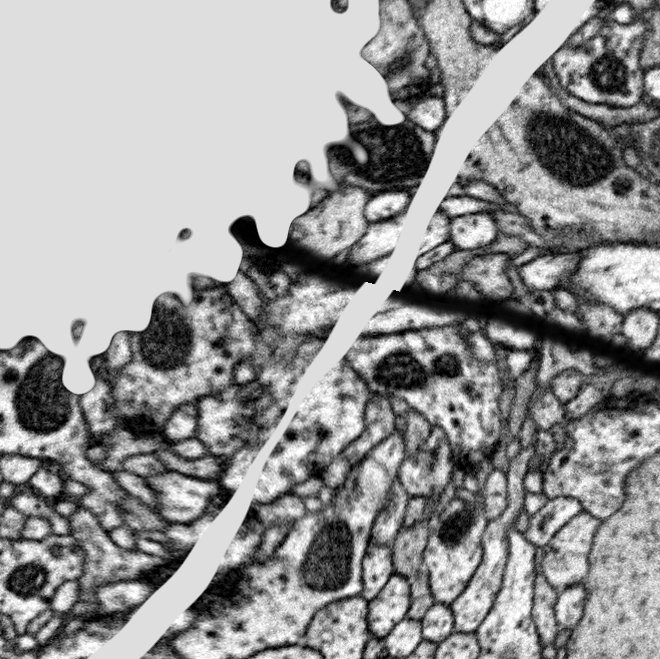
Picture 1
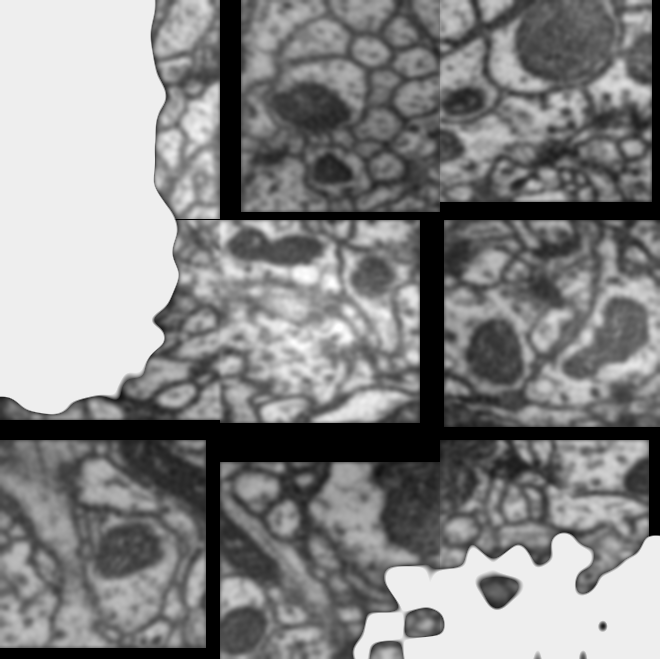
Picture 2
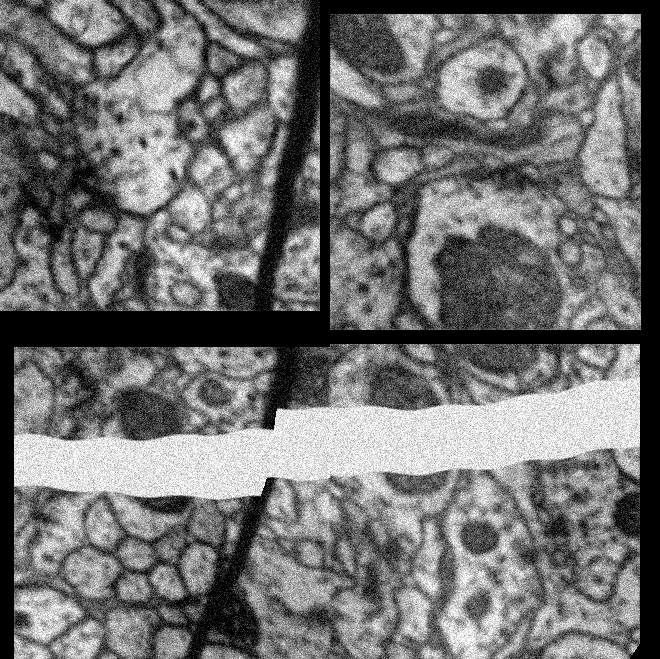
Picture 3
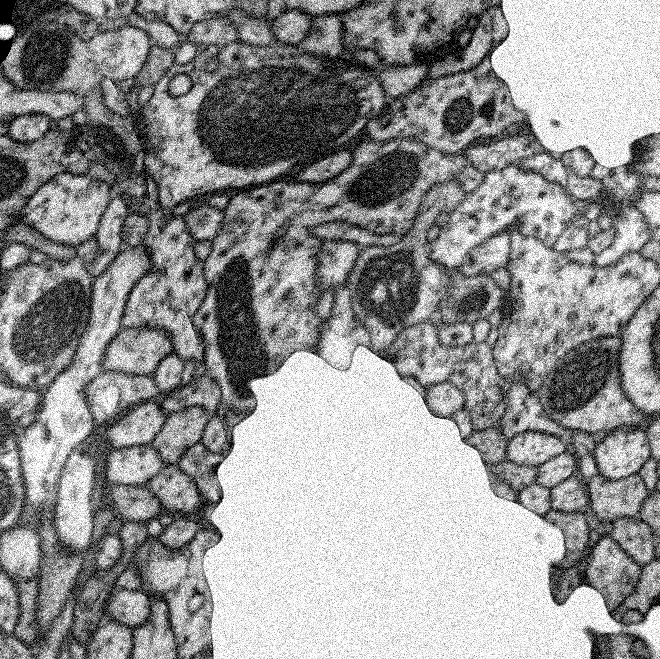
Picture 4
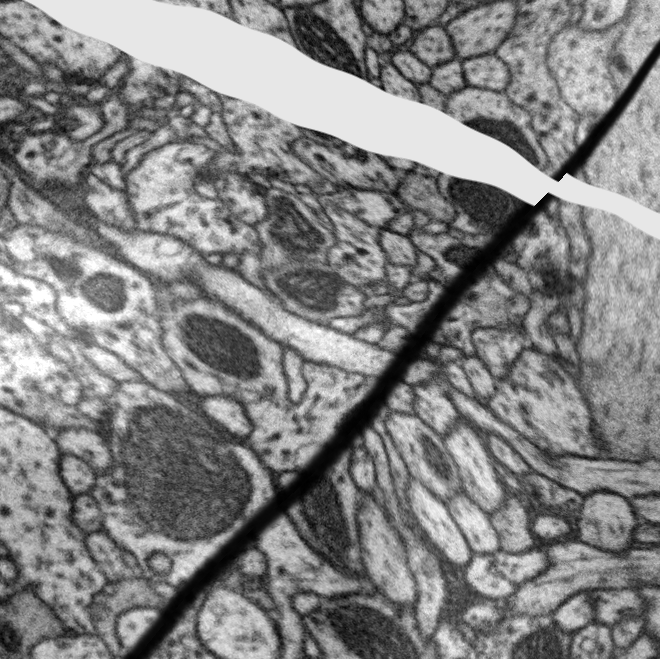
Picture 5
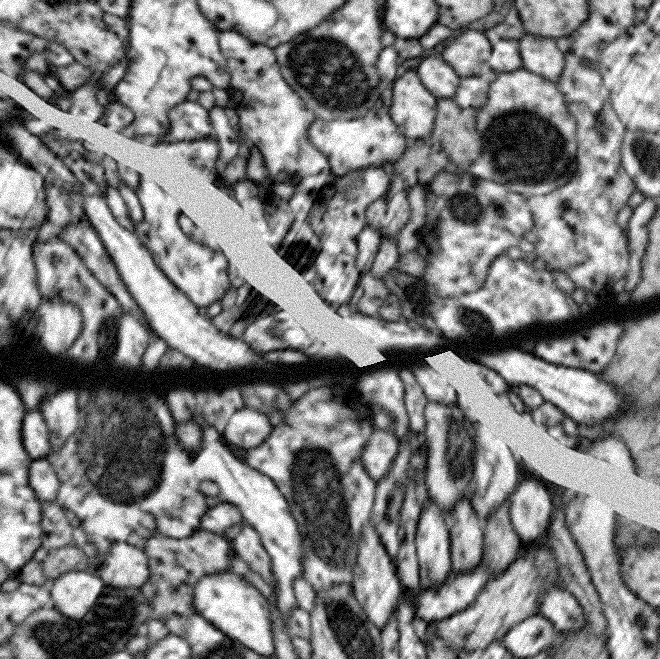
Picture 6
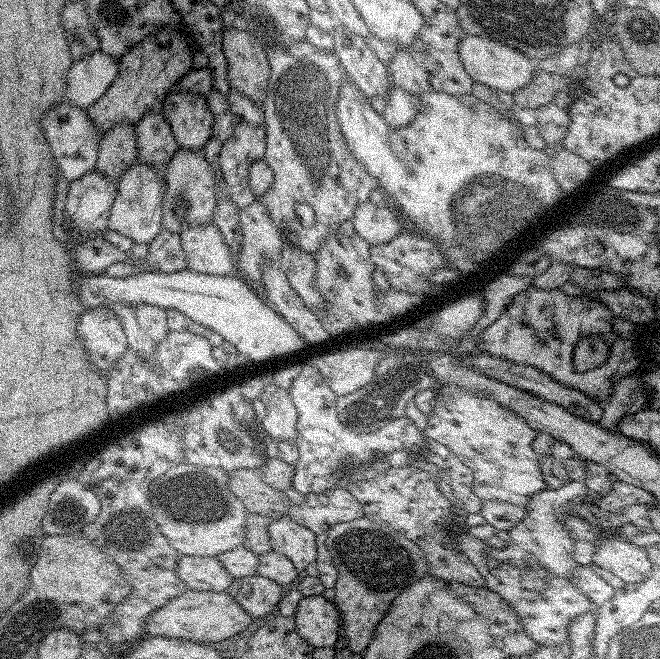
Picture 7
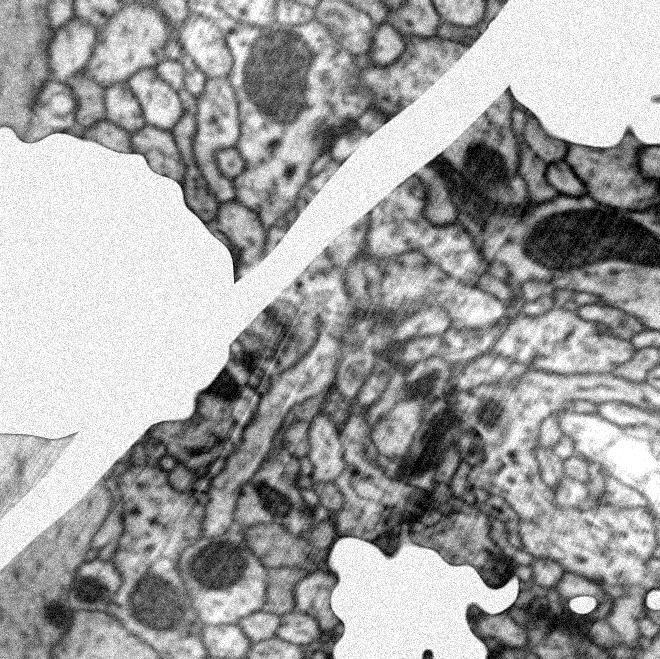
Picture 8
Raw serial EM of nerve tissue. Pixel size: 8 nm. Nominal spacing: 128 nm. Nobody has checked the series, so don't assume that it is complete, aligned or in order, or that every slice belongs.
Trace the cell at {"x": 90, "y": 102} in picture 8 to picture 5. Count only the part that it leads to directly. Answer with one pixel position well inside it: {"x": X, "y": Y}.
{"x": 513, "y": 530}

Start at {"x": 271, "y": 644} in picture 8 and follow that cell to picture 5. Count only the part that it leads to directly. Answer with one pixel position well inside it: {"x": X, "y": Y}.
{"x": 434, "y": 46}

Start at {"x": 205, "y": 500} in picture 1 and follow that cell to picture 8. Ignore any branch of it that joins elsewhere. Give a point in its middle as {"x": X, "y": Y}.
{"x": 491, "y": 433}

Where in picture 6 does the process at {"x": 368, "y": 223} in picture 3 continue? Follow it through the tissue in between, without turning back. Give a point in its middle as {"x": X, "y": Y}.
{"x": 245, "y": 429}

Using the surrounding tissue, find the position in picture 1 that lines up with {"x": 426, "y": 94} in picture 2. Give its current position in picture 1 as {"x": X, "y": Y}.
{"x": 386, "y": 611}

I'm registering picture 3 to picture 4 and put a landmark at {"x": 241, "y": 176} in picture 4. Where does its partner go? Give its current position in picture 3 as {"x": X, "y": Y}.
{"x": 428, "y": 252}

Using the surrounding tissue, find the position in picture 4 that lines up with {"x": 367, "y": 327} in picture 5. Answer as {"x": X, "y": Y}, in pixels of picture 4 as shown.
{"x": 332, "y": 332}

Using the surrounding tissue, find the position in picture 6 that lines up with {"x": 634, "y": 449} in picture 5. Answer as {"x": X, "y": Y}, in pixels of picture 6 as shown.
{"x": 658, "y": 367}

